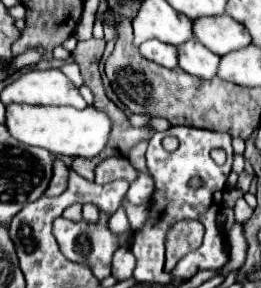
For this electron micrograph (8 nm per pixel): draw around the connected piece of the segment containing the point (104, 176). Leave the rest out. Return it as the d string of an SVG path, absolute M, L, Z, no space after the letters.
M106 157L96 167L96 183L110 183L116 179L136 179L136 169L124 157Z

